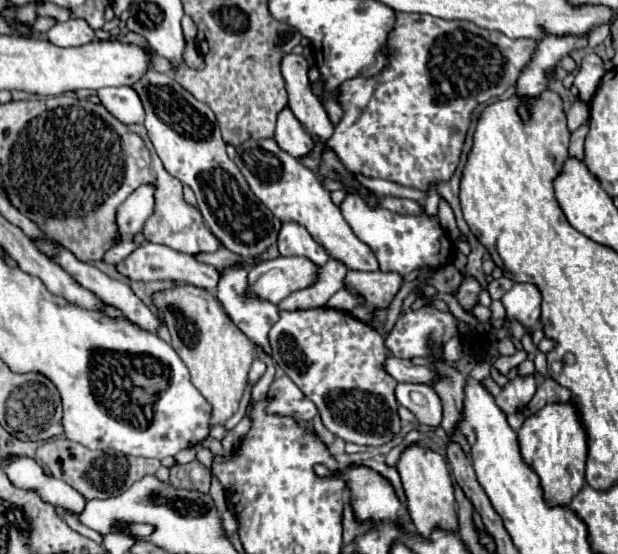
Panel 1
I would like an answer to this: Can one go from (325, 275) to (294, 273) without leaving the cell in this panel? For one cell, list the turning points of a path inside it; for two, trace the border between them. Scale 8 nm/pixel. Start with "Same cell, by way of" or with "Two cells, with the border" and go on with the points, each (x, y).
Two cells, with the border (278, 307), (278, 304), (285, 300), (292, 292), (313, 284), (316, 279), (316, 270), (319, 267)

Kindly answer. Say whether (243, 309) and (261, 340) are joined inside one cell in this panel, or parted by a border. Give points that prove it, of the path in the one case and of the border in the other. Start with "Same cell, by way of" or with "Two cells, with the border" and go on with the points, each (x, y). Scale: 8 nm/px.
Same cell, by way of (257, 323)

